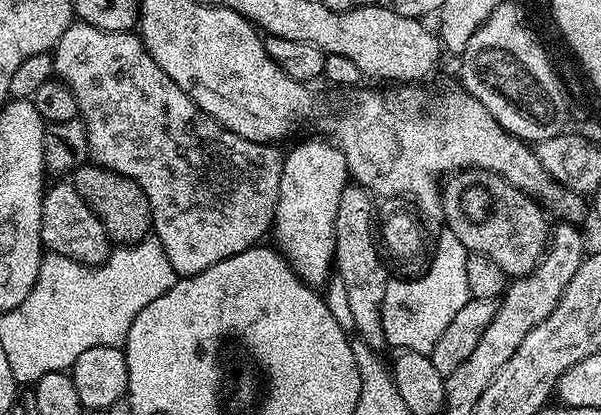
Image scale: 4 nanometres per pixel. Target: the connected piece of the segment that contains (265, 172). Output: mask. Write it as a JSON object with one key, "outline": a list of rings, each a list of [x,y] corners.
{"outline":[[[74,22],[63,34],[63,38],[59,38],[59,42],[51,55],[56,79],[62,80],[71,90],[71,94],[75,94],[77,111],[80,119],[84,120],[87,130],[87,142],[89,143],[92,163],[98,164],[100,168],[115,170],[119,174],[139,182],[139,186],[143,186],[143,190],[147,194],[147,202],[151,202],[155,239],[163,246],[163,250],[178,277],[184,278],[199,274],[203,270],[207,270],[207,266],[215,266],[215,262],[223,262],[223,258],[231,258],[243,250],[256,248],[264,241],[261,239],[264,238],[265,231],[267,234],[272,229],[276,218],[280,179],[285,162],[285,156],[282,150],[280,152],[277,149],[280,147],[276,143],[251,142],[239,134],[227,131],[218,120],[211,118],[194,100],[187,94],[183,94],[183,90],[179,90],[179,86],[175,86],[175,82],[171,82],[171,78],[167,78],[167,74],[163,74],[159,62],[155,62],[155,58],[151,58],[151,54],[145,49],[145,44],[136,31],[108,32],[107,30],[99,30],[90,24]]]}

